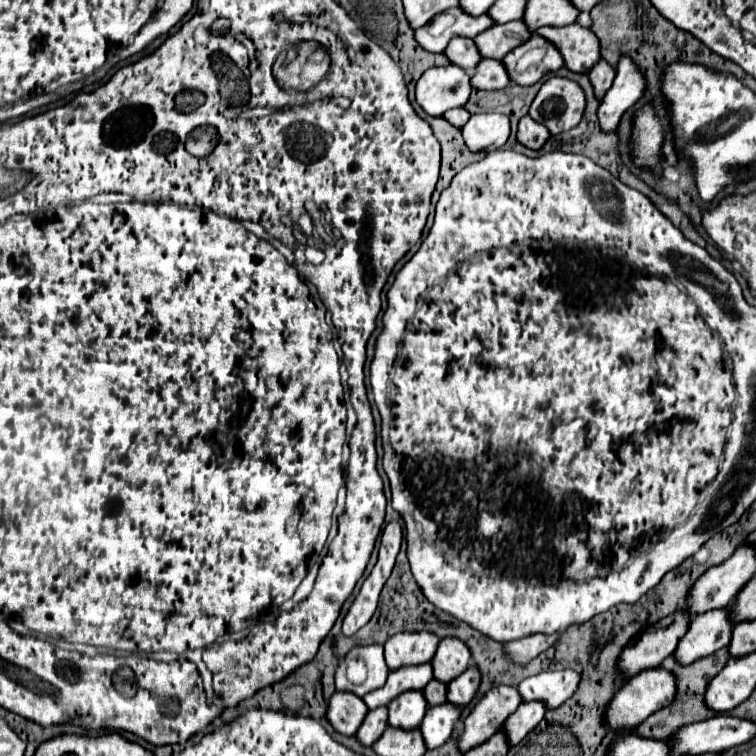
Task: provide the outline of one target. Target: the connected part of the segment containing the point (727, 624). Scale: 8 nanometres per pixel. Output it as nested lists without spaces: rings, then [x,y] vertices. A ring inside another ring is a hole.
[[[721,608],[721,612],[705,612],[701,616],[693,616],[687,634],[679,640],[675,660],[683,666],[689,666],[703,656],[725,648],[729,644],[731,630],[733,624],[729,620],[727,608]]]

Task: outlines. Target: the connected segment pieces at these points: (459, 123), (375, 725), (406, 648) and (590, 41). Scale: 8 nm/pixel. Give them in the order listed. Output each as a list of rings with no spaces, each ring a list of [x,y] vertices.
[[[453,108],[449,112],[445,112],[445,120],[449,124],[453,124],[455,128],[463,128],[463,124],[469,120],[469,112],[465,112],[465,108]]]
[[[375,708],[365,716],[361,728],[357,730],[357,740],[363,746],[373,746],[385,732],[385,728],[387,728],[387,708]]]
[[[403,632],[385,642],[385,662],[389,670],[431,662],[437,650],[437,636],[431,632]]]
[[[575,24],[561,28],[539,28],[539,36],[549,40],[565,60],[565,66],[575,74],[589,74],[589,70],[599,62],[597,38],[589,28]]]

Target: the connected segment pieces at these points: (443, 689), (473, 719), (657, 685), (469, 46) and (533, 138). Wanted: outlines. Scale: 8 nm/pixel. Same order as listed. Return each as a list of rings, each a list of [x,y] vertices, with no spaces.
[[[431,680],[425,690],[423,690],[423,696],[427,700],[429,706],[437,706],[437,704],[443,704],[445,702],[445,694],[447,694],[447,686],[441,684],[439,680]]]
[[[497,686],[491,688],[465,718],[465,730],[457,742],[459,752],[467,752],[483,742],[487,742],[493,734],[497,734],[505,720],[517,710],[517,688],[513,686]]]
[[[655,668],[655,670],[649,670],[649,672],[641,672],[639,676],[635,676],[633,682],[631,680],[625,682],[625,686],[621,690],[617,690],[613,700],[607,704],[607,708],[605,708],[607,728],[613,730],[613,732],[637,728],[653,712],[665,708],[673,700],[673,692],[675,692],[675,680],[673,680],[673,674],[667,672],[665,668]]]
[[[453,38],[443,54],[447,56],[447,60],[451,64],[455,64],[463,70],[473,70],[477,66],[477,62],[481,60],[481,56],[477,56],[477,48],[475,48],[473,40],[465,40],[465,38]]]
[[[525,116],[519,122],[519,130],[517,130],[517,140],[531,150],[539,150],[547,140],[549,140],[549,130],[543,124],[533,122],[529,116]]]

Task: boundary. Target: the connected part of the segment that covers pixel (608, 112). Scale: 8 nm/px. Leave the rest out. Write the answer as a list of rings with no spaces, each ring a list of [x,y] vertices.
[[[621,58],[617,66],[617,76],[609,92],[605,94],[605,100],[599,104],[597,118],[601,124],[601,130],[605,134],[613,132],[623,116],[641,96],[645,90],[645,78],[637,70],[631,58]]]

